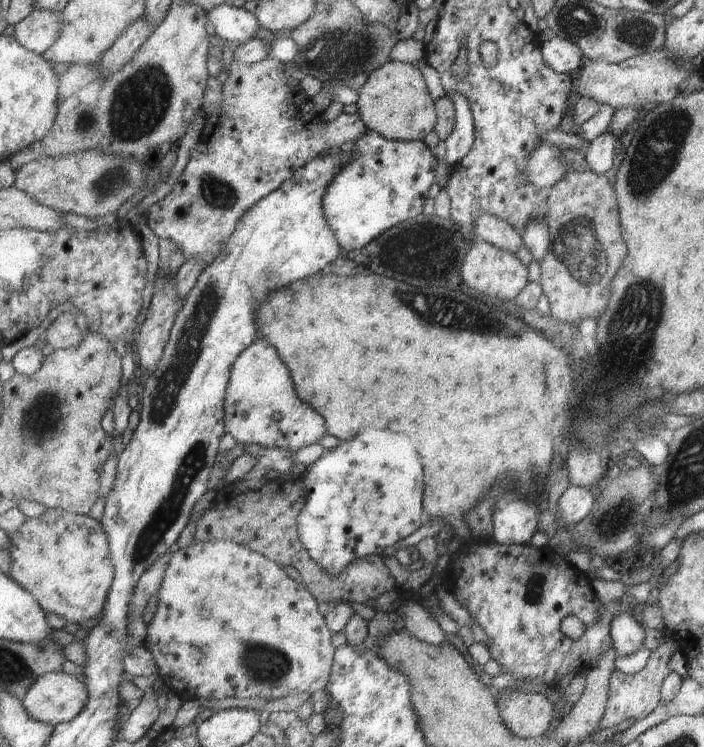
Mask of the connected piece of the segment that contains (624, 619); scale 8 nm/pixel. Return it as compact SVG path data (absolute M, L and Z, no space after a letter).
M621 613L612 620L612 644L618 656L625 656L642 648L644 628L635 616Z

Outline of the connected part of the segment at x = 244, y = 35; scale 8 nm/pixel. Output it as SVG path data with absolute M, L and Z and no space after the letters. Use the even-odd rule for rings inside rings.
M229 3L211 9L208 20L214 26L215 33L233 48L250 43L262 27L252 12L243 7L235 8Z

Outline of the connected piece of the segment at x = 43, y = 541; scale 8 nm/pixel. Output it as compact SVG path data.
M61 507L46 508L38 517L29 517L17 532L8 533L8 537L10 538L8 550L12 556L9 576L27 589L46 612L55 613L67 622L76 623L95 618L99 614L103 615L116 572L108 532L101 522L89 515L75 514Z

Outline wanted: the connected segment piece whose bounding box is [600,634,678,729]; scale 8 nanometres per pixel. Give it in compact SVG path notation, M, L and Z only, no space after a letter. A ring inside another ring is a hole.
M665 634L665 640L661 641L656 649L649 652L649 656L645 665L641 670L626 675L620 671L613 671L610 684L610 699L608 700L608 707L604 714L604 719L600 722L600 728L613 728L623 720L629 720L631 723L636 720L645 718L651 711L655 710L660 702L659 687L663 679L670 670L667 669L667 661L669 656L678 648L678 643L672 636Z

